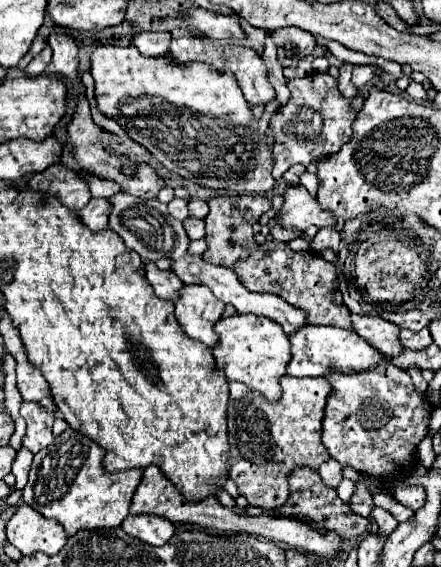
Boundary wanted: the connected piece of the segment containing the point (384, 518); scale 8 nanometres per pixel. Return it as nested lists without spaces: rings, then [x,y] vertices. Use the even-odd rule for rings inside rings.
[[[374,507],[372,517],[374,517],[374,521],[378,523],[378,535],[380,535],[380,537],[388,537],[388,535],[396,529],[396,525],[398,525],[398,521],[396,521],[388,511],[384,511],[384,509],[380,509],[380,507]]]

